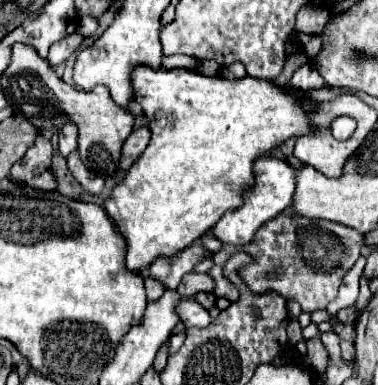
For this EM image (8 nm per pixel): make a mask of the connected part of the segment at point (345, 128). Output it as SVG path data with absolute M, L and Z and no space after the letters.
M346 115L339 116L339 118L333 122L333 126L331 126L333 136L335 136L337 140L347 140L355 129L356 121L352 117Z

